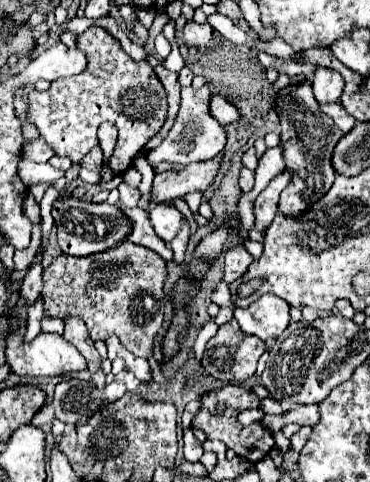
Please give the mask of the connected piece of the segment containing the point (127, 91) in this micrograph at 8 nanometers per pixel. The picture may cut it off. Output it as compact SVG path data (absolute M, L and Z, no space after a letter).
M92 26L78 36L78 48L86 52L88 66L82 74L70 78L58 78L46 92L30 92L28 120L38 126L40 136L52 146L58 156L66 156L72 162L80 162L82 156L98 146L96 130L108 120L118 128L118 142L114 154L108 160L108 168L114 174L122 174L130 168L132 158L154 138L168 112L166 92L150 64L134 62L104 28Z

